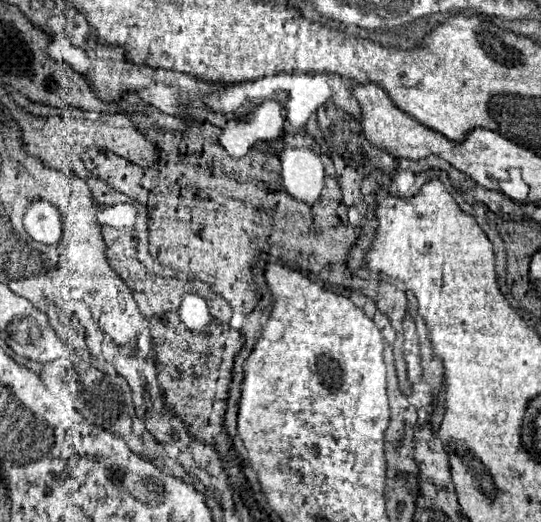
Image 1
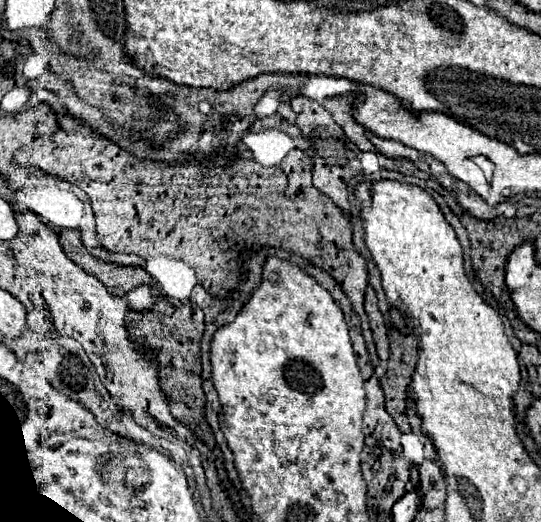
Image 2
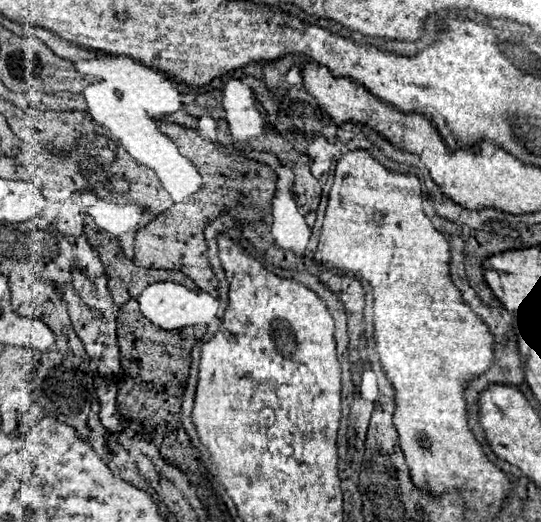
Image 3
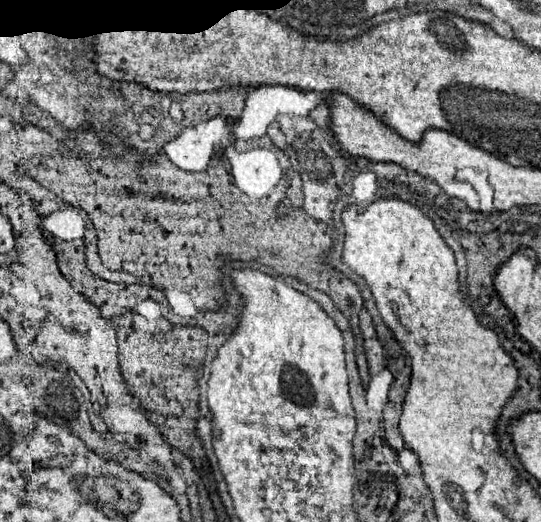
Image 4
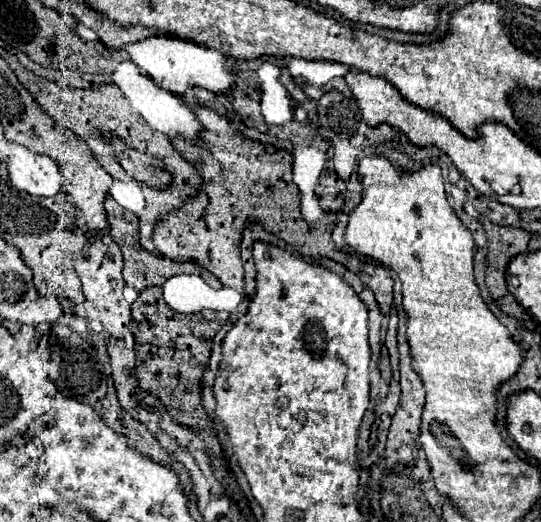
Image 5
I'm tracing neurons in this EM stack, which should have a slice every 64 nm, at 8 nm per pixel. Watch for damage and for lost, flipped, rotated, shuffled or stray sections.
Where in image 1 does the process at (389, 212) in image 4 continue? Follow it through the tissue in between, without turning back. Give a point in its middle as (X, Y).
(495, 367)

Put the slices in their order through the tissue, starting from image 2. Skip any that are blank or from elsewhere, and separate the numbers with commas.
2, 4, 1, 5, 3

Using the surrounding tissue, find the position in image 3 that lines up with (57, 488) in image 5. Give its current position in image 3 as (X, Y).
(40, 501)

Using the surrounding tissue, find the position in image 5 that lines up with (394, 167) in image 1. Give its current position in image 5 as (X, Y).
(394, 152)

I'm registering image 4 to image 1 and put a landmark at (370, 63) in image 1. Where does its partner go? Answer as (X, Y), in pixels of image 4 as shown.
(329, 72)

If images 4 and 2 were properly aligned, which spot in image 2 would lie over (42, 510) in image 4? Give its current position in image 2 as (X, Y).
(52, 486)

